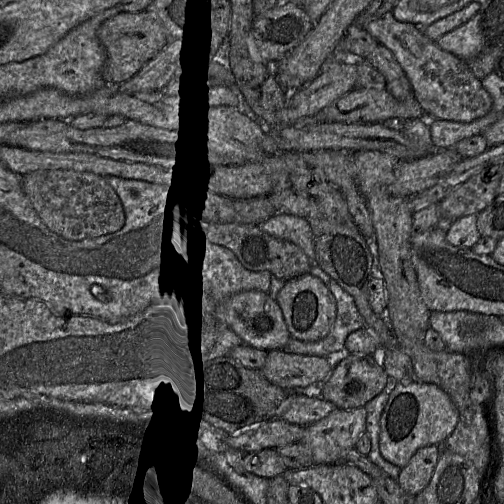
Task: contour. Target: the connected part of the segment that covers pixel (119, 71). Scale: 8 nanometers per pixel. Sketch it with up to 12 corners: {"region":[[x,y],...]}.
{"region":[[147,11],[99,27],[107,84],[130,80],[170,43]]}

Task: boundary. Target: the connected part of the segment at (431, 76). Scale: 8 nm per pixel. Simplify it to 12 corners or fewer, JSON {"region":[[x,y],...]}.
{"region":[[392,11],[365,25],[427,118],[471,122],[493,100],[466,61]]}

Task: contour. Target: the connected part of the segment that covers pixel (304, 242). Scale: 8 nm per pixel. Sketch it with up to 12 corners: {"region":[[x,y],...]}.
{"region":[[278,212],[260,225],[314,261],[314,239],[305,217]]}

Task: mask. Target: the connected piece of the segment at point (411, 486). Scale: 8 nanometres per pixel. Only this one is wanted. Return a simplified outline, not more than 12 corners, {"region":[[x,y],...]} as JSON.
{"region":[[439,447],[420,448],[401,468],[399,486],[417,495],[429,484]]}

